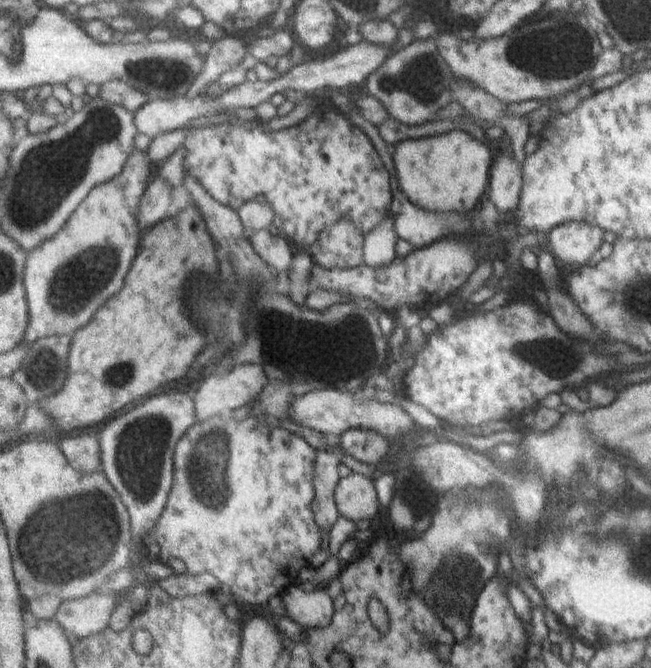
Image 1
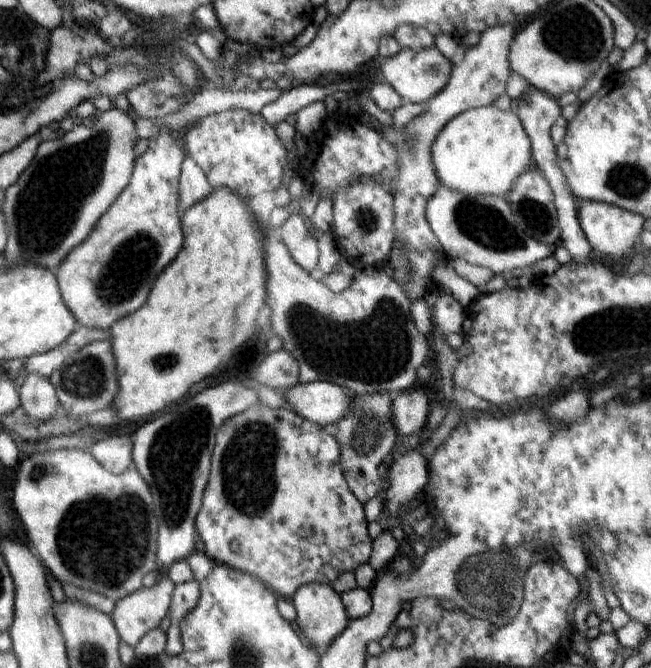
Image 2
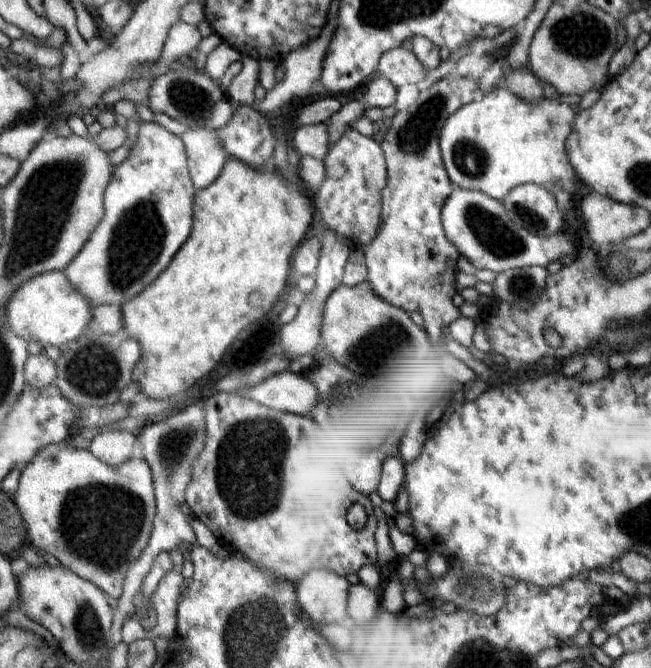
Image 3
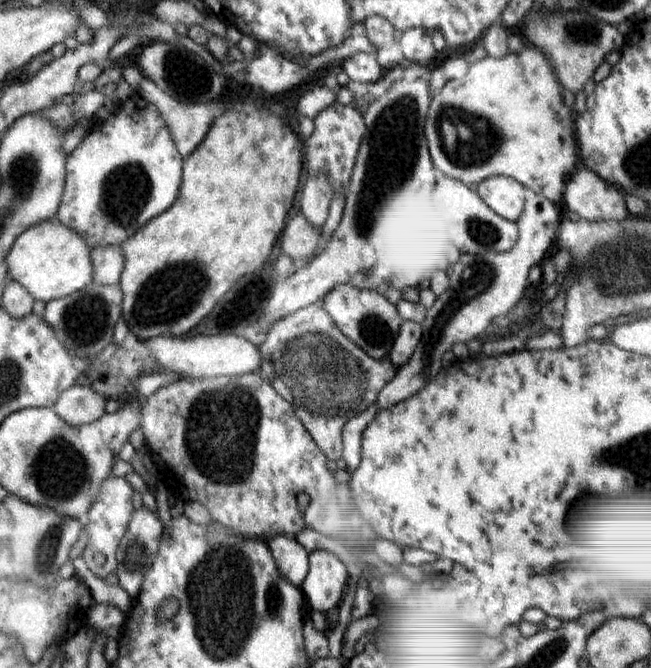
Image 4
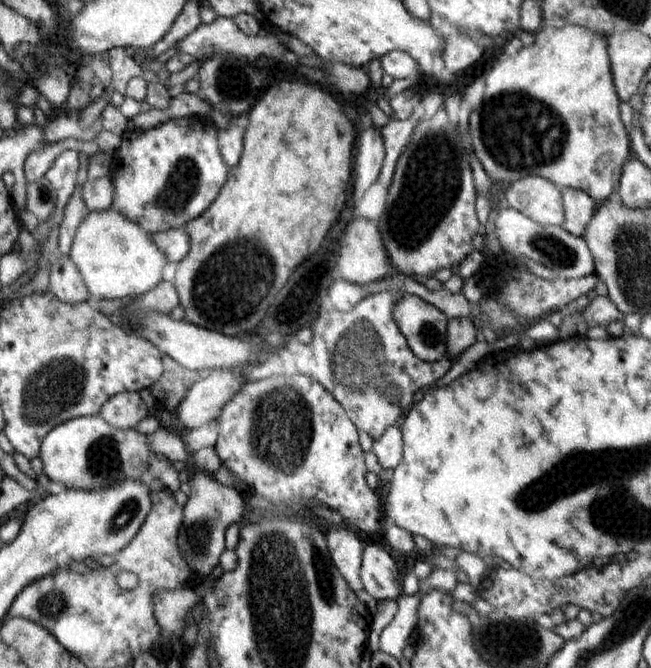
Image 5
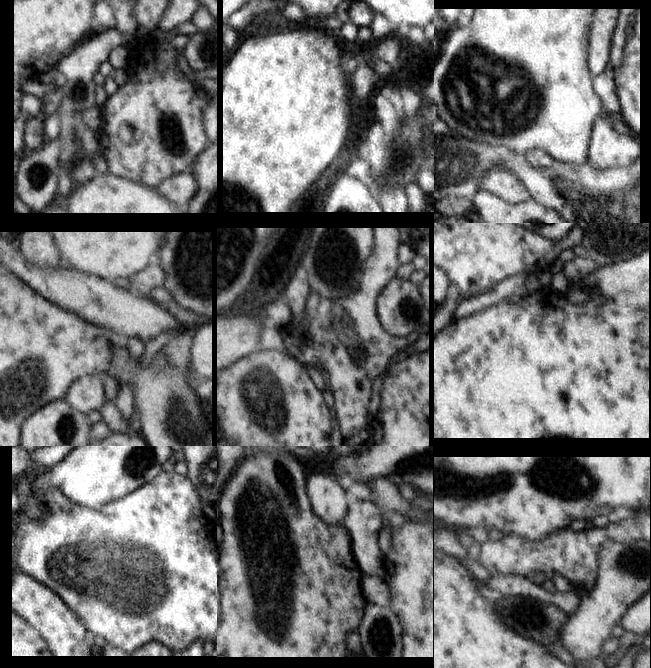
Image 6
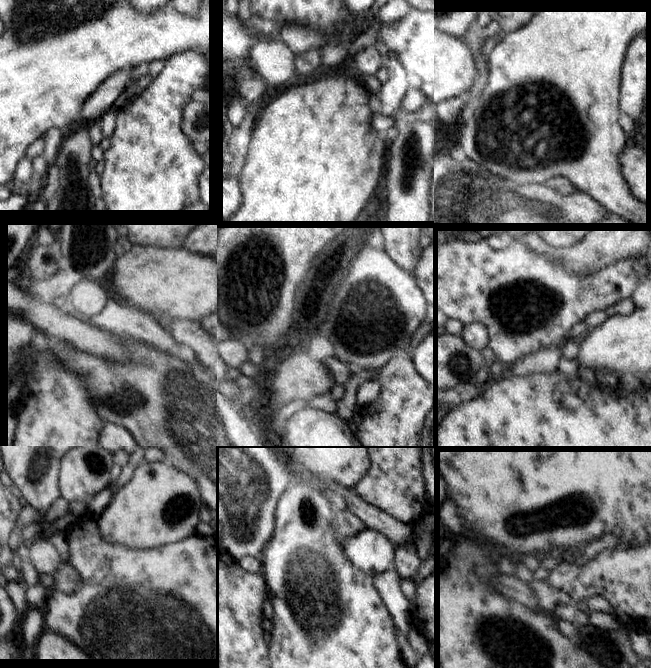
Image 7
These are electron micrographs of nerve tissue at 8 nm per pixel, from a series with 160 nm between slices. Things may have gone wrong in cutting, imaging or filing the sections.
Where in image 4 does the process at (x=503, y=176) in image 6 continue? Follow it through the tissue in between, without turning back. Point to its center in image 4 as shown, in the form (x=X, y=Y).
(x=507, y=198)

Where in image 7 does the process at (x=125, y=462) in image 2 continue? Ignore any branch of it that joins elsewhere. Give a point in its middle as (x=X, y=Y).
(x=116, y=442)

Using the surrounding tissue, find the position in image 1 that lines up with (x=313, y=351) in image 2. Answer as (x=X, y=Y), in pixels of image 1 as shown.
(x=281, y=352)

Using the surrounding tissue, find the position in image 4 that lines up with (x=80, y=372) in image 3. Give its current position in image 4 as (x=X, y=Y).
(x=54, y=334)

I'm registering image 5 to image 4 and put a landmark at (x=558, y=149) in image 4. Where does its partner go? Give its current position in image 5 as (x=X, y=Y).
(x=605, y=148)

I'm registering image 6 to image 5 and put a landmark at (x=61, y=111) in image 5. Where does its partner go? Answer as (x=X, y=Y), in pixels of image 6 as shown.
(x=47, y=84)

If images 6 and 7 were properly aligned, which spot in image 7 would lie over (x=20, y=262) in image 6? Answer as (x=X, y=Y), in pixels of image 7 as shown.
(x=62, y=324)

